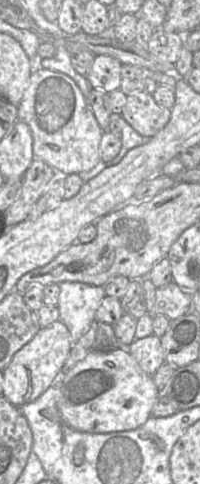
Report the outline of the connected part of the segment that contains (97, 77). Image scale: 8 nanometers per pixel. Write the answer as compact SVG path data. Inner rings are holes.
M97 55L86 73L92 88L105 93L117 90L121 85L122 63L109 55Z

